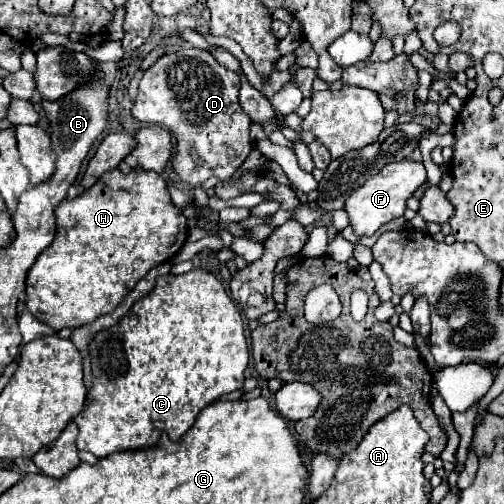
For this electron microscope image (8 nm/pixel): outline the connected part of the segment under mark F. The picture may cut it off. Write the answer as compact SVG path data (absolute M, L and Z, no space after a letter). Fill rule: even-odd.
M402 160L382 168L374 178L370 178L364 186L360 186L348 200L346 212L350 216L350 224L358 236L374 234L384 222L398 218L406 210L406 200L426 182L426 168L422 162L416 160Z

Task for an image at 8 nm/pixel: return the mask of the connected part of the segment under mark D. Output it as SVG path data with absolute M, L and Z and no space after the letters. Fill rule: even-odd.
M184 44L178 52L162 56L144 72L138 96L132 106L132 116L140 122L158 124L172 132L176 138L172 168L186 184L196 186L216 176L222 180L216 186L216 194L260 192L272 200L280 200L282 208L294 208L300 204L300 200L292 188L270 178L246 174L238 182L228 182L228 178L242 166L242 162L248 158L248 152L252 150L252 120L238 104L238 90L240 78L236 72L220 66L208 50Z

